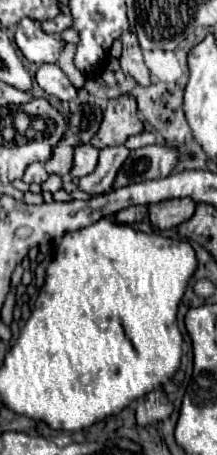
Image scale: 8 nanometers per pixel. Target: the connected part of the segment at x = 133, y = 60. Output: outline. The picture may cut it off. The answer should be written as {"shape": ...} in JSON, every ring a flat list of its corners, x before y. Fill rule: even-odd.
{"shape":[[124,32,122,36,122,56,120,56,120,66,124,74,130,74,140,86,150,86,150,72,144,66,144,58,142,58,142,50,138,46,138,40,134,38,132,32]]}

